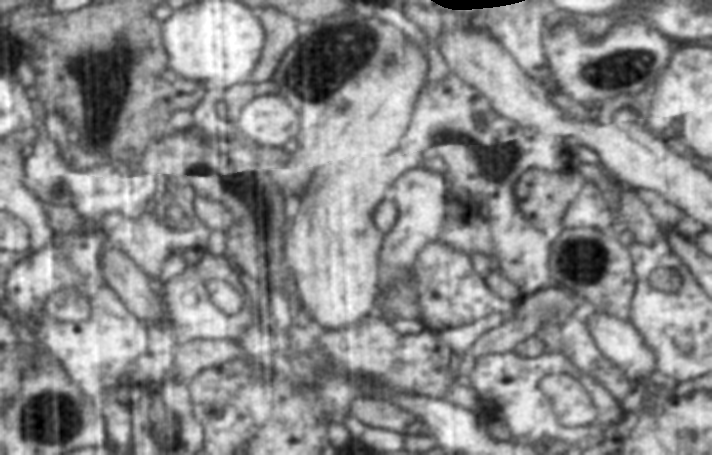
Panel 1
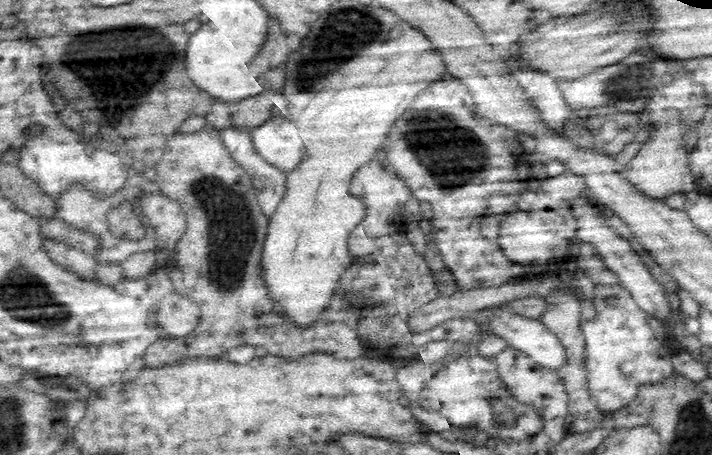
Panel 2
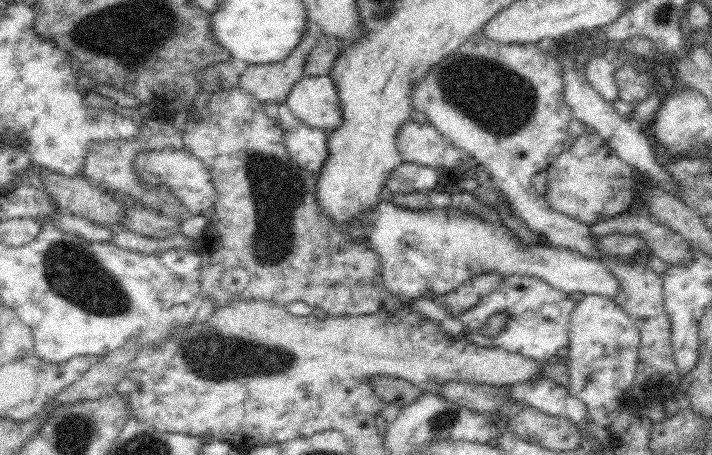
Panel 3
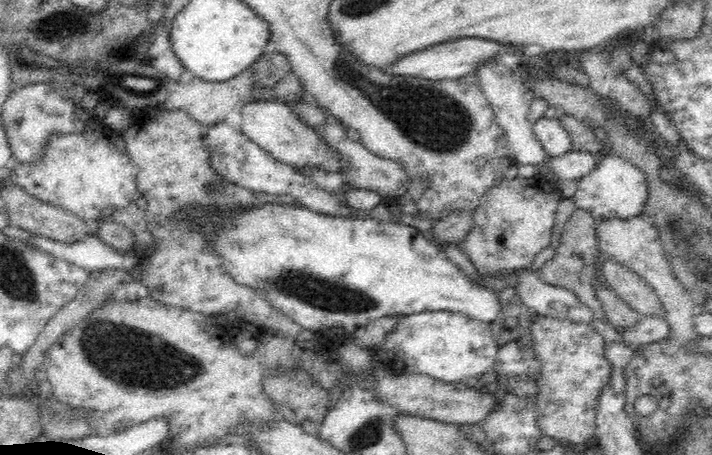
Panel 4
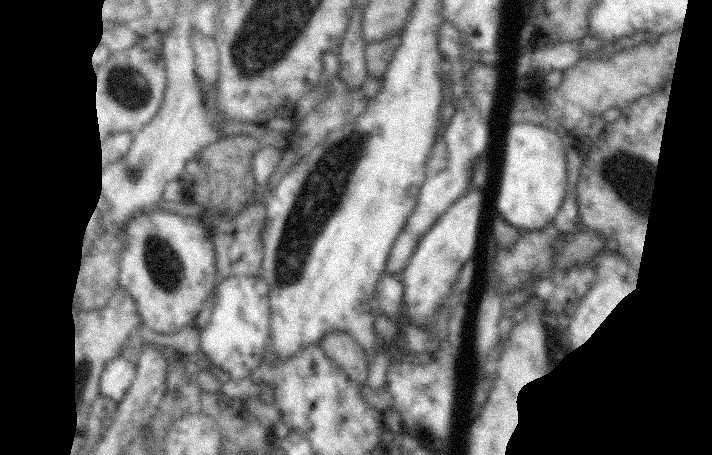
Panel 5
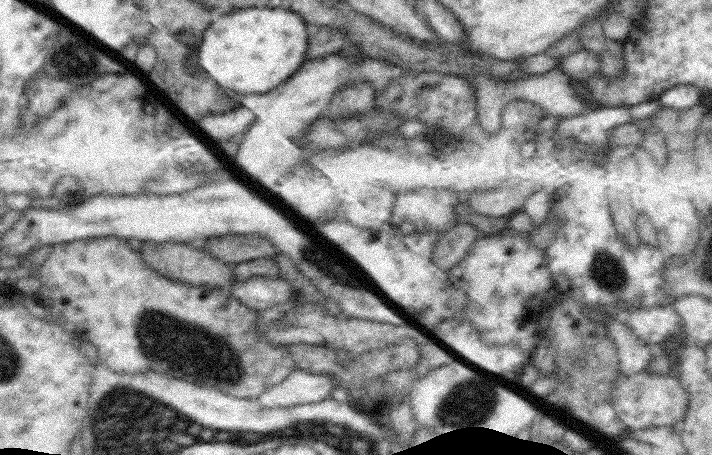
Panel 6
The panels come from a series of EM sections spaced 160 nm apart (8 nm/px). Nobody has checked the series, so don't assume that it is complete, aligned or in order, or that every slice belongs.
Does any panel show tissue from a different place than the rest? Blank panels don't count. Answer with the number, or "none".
none

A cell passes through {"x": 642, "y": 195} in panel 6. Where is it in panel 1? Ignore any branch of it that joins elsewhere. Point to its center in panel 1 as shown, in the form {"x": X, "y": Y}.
{"x": 691, "y": 89}

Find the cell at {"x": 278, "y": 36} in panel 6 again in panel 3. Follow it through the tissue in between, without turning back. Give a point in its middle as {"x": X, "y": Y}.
{"x": 259, "y": 21}

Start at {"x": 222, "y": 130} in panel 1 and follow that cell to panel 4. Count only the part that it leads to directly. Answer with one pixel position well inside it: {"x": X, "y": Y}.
{"x": 240, "y": 161}

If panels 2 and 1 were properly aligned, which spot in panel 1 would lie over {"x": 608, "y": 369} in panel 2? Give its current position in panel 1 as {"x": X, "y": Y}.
{"x": 669, "y": 347}

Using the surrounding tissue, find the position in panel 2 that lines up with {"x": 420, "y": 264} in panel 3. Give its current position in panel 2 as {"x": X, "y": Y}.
{"x": 369, "y": 322}

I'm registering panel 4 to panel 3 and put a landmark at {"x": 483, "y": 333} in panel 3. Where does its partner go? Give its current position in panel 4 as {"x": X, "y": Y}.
{"x": 404, "y": 363}

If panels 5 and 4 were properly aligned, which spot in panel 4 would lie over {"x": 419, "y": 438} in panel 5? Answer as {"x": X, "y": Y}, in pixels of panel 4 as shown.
{"x": 511, "y": 154}

